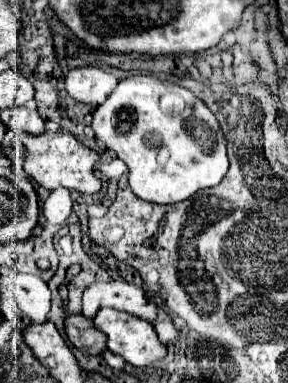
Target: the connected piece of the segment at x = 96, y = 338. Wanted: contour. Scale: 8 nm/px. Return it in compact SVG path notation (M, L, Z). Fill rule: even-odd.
M70 315L66 319L66 335L84 355L102 355L106 351L106 337L84 315Z

